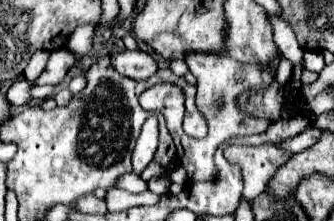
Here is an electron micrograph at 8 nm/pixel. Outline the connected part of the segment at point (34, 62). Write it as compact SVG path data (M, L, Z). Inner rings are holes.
M37 51L33 57L31 57L31 61L29 61L29 65L25 67L25 71L23 71L23 75L29 79L29 81L35 81L41 73L43 73L43 69L45 69L45 65L47 65L47 59L49 59L49 51Z

